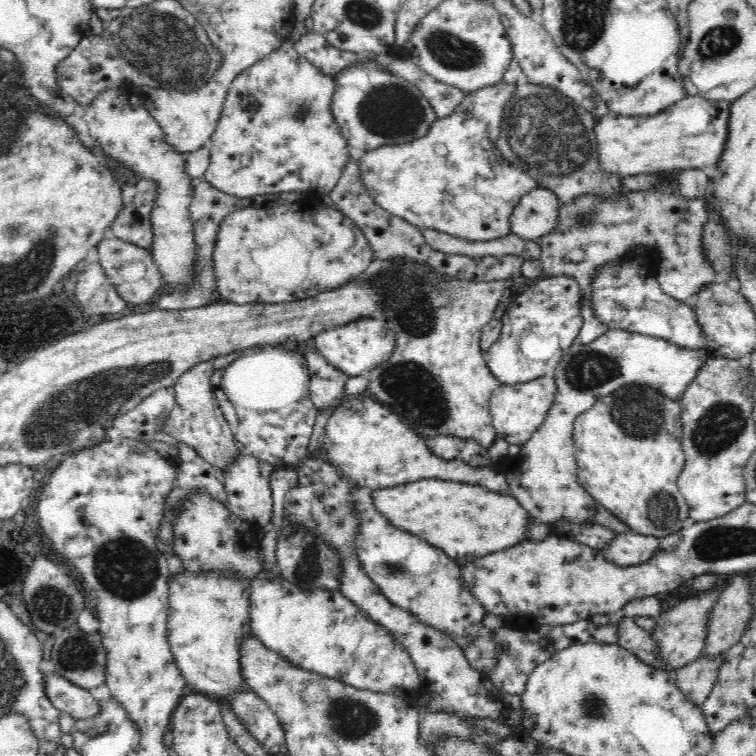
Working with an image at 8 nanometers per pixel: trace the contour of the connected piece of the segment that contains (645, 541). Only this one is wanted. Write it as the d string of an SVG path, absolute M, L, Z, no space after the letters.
M632 532L615 534L613 541L601 548L604 558L618 566L645 563L658 550L660 538L642 536Z

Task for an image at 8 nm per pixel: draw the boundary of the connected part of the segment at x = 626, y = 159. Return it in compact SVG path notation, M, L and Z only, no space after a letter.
M690 96L656 116L620 116L612 112L597 118L593 133L602 172L622 178L638 174L676 173L679 169L712 171L721 159L728 136L731 103Z

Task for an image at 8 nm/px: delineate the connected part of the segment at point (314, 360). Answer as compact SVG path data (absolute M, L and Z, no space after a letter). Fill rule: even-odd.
M302 348L300 350L302 356L308 360L308 372L309 372L309 394L314 403L314 406L318 410L326 410L326 408L332 408L334 411L347 397L345 389L349 376L338 370L338 368L332 368L328 360L324 356L320 355L316 348Z

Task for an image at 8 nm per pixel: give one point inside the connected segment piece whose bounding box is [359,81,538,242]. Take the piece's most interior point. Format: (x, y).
(468, 193)

